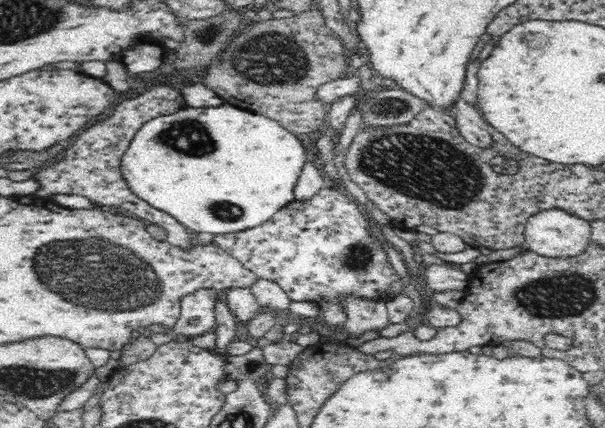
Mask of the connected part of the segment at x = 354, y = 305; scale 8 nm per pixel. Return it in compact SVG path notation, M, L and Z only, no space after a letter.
M345 293L338 298L345 313L343 331L361 335L366 331L377 331L387 327L388 308L383 299L367 298Z

